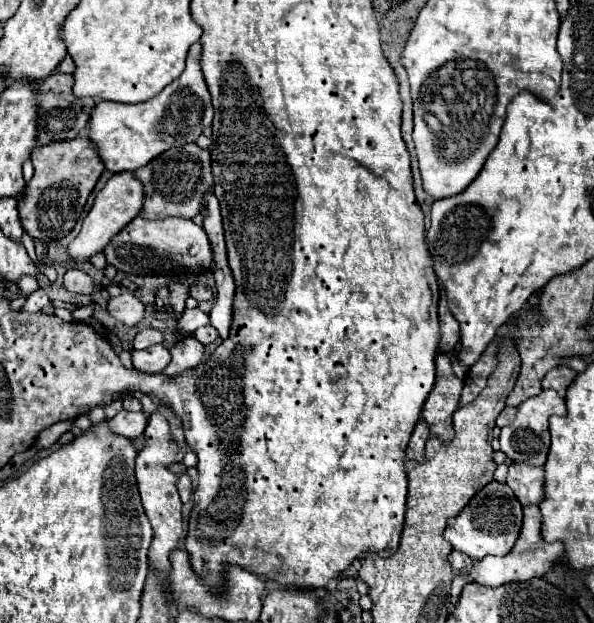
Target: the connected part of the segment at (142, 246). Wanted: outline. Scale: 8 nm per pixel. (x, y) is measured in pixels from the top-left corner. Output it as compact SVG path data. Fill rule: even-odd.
M137 216L119 234L111 238L103 254L107 258L107 264L127 274L175 276L179 272L189 272L197 276L197 274L213 270L211 242L203 226L197 226L193 224L193 220L185 220L185 218L145 220Z

